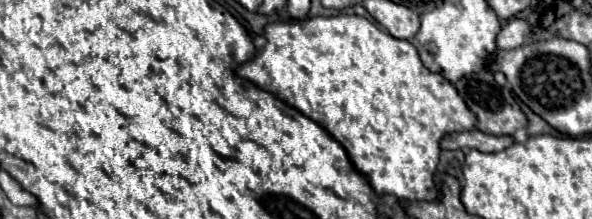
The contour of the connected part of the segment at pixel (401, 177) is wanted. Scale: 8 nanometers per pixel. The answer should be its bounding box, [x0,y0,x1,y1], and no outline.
[238,16,476,200]

